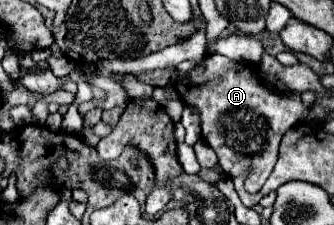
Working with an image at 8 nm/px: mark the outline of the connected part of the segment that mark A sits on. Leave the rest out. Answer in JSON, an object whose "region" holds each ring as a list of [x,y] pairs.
{"region":[[[208,54],[200,66],[196,66],[174,86],[184,104],[194,104],[200,110],[202,140],[218,154],[218,164],[222,170],[232,178],[246,170],[250,172],[246,178],[246,190],[250,194],[256,194],[270,176],[286,130],[308,114],[300,94],[284,98],[260,84],[256,78],[256,68],[246,68],[244,64],[228,60],[220,54]]]}

